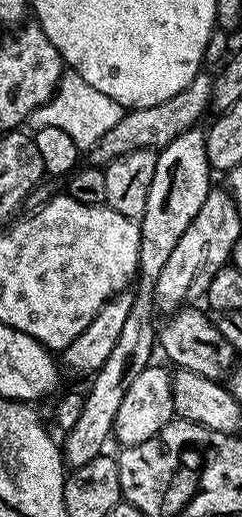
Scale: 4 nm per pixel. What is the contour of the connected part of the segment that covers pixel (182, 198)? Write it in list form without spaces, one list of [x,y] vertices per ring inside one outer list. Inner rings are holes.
[[[188,135],[171,143],[171,147],[156,154],[156,158],[155,179],[151,179],[151,191],[147,194],[147,211],[143,211],[143,219],[139,223],[139,263],[131,315],[127,315],[127,324],[123,326],[123,332],[115,342],[107,363],[103,363],[103,367],[92,374],[93,386],[85,393],[83,411],[80,412],[75,427],[64,434],[63,457],[73,467],[91,463],[91,459],[102,456],[104,449],[101,448],[111,441],[116,412],[119,411],[123,395],[139,373],[154,360],[155,325],[153,329],[152,321],[157,280],[159,275],[163,275],[163,267],[171,256],[171,251],[179,244],[179,239],[183,239],[183,231],[187,231],[187,227],[191,227],[191,219],[199,215],[199,207],[203,207],[203,199],[207,199],[211,188],[211,170],[207,155],[203,155],[203,147],[196,136]]]

